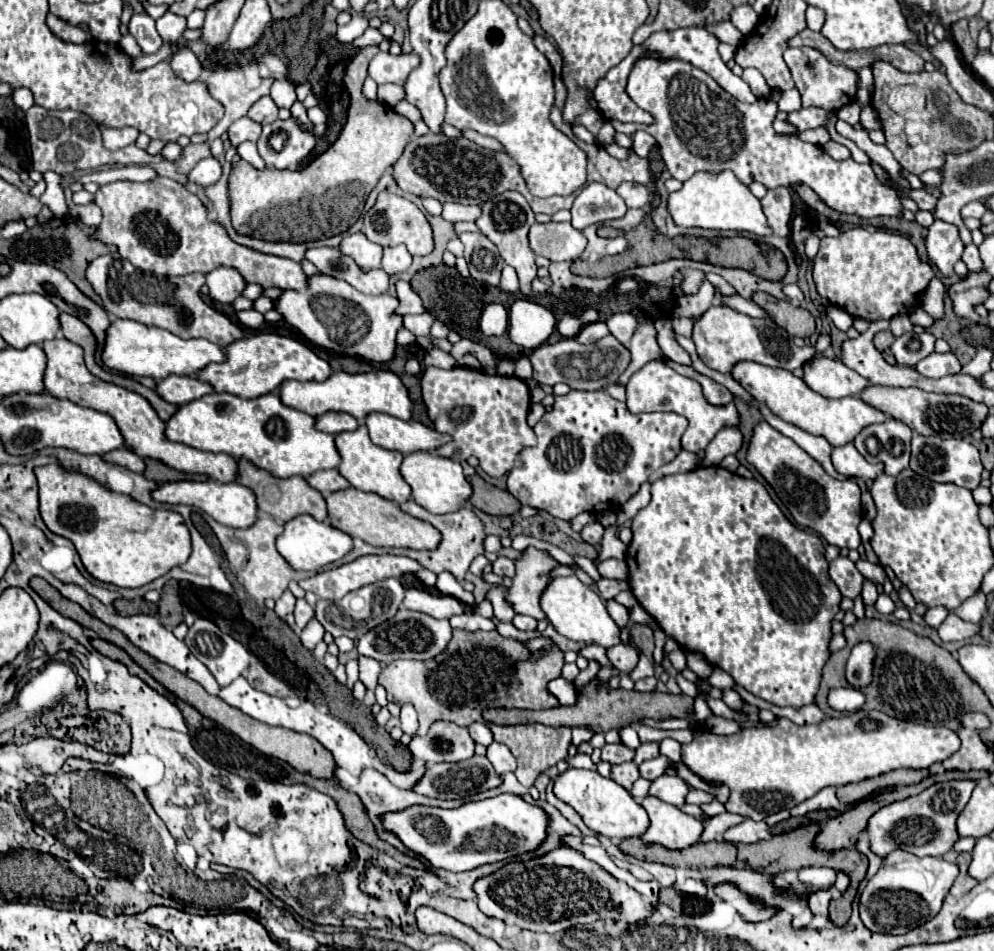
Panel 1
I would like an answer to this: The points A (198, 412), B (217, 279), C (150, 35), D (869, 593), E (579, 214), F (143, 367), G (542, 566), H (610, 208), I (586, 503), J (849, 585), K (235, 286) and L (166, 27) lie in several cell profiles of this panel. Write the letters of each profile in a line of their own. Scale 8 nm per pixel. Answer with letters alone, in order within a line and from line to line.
A
B K
C
D
E H
F
G
I
J
L

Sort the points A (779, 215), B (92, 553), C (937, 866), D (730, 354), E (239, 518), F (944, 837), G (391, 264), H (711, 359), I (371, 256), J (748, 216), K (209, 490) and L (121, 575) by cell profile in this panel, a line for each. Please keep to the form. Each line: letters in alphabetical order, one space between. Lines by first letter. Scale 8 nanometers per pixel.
A
B L
C
D H
E K
F
G
I
J

